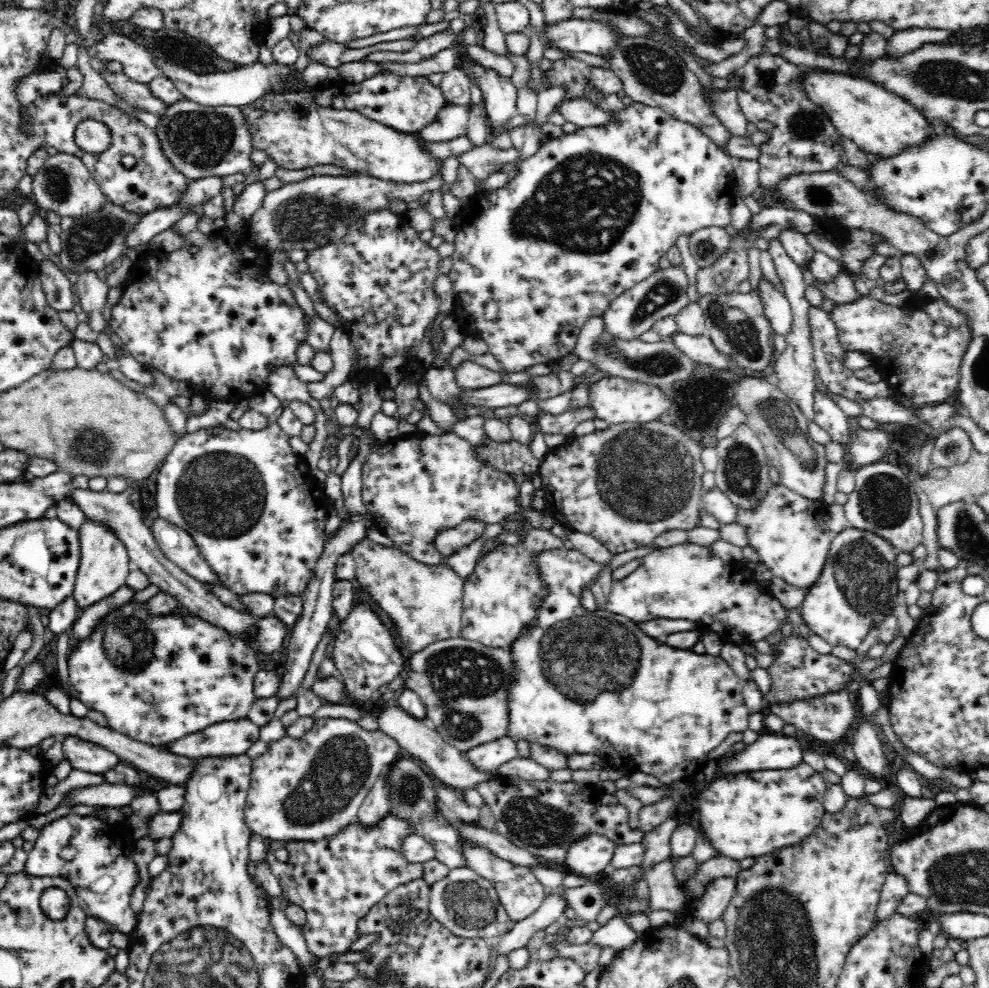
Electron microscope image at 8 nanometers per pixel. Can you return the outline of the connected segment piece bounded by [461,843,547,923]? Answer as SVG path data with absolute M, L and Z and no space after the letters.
M461 843L461 846L467 866L495 887L501 906L505 908L507 915L514 922L517 923L528 918L540 908L542 901L546 898L547 889L535 878L529 867L518 866L513 862L502 860L502 858L482 847L468 847L466 843Z

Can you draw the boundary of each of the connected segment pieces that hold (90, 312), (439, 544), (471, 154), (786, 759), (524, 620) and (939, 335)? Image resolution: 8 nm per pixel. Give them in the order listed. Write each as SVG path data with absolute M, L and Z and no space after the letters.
M82 270L78 274L76 286L80 298L79 304L82 305L82 310L90 317L90 328L97 334L101 331L104 332L107 324L104 323L102 309L106 304L106 295L109 288L106 282L99 278L96 272Z
M464 521L454 528L438 532L433 544L443 556L454 555L462 546L474 542L486 526L482 521Z
M489 143L479 147L474 147L472 150L466 150L462 154L456 154L456 158L460 164L475 175L475 178L485 178L490 176L490 173L496 172L502 164L506 162L513 163L518 159L520 149L512 147L508 150L495 150L490 147Z
M765 731L744 752L736 754L730 762L719 764L717 776L760 770L790 770L804 764L804 744L791 735L772 734Z
M530 529L521 537L520 541L516 546L498 545L493 551L480 555L472 574L465 578L463 584L462 638L474 640L484 646L511 648L516 639L519 639L523 632L534 624L543 598L549 593L549 588L543 582L539 564L537 564L537 556L542 552L562 549L564 538L557 537L548 529Z
M864 297L856 304L836 305L830 316L838 328L842 349L872 355L872 365L882 375L882 383L892 386L898 395L909 399L912 407L945 403L945 400L954 394L954 390L959 388L960 362L970 343L971 331L967 328L967 317L959 314L942 299L933 303L918 299L917 307L909 314L902 308L882 303L873 297Z

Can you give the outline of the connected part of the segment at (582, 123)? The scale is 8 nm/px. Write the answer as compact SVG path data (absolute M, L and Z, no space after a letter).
M585 97L564 98L557 106L565 122L572 122L579 128L604 126L606 122L612 120L610 113L594 106Z

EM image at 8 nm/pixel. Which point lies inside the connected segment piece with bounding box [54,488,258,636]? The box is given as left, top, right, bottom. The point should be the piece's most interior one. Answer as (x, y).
(114, 511)

